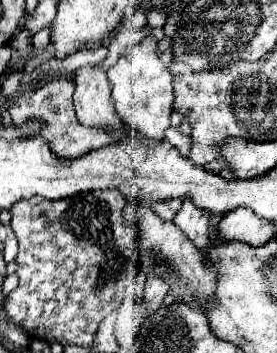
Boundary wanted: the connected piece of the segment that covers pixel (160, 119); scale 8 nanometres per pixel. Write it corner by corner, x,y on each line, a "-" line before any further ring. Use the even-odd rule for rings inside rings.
147,37
137,47
129,47
121,53
117,65
107,71
111,83
111,97
121,119
139,131
141,137
151,141
163,141
165,129
169,129
171,105
173,105
173,85
171,73
165,69
157,55
157,41

